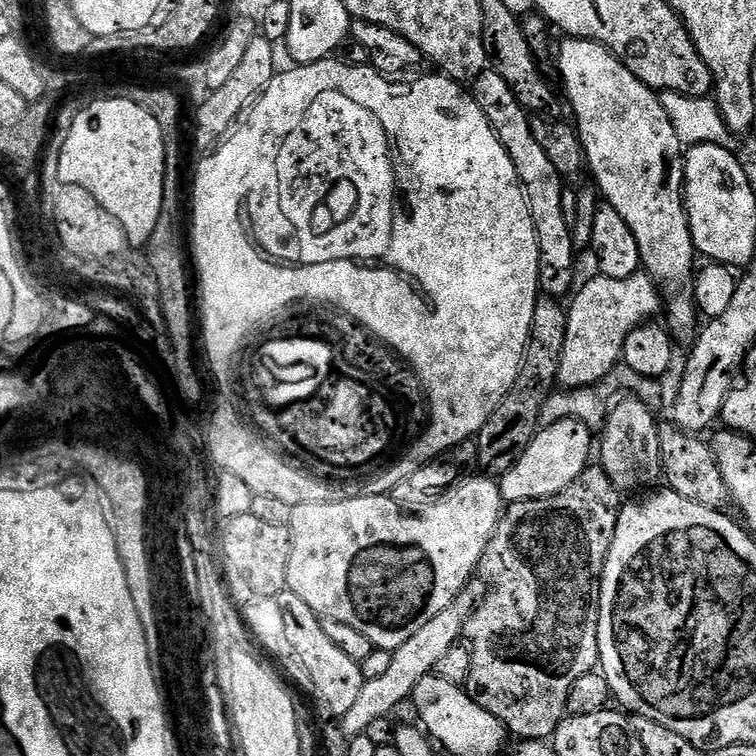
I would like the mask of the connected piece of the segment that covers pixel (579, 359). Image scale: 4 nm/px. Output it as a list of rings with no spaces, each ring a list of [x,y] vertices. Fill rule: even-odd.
[[[637,274],[629,280],[611,280],[608,276],[597,275],[595,279],[586,281],[580,293],[578,288],[571,297],[572,308],[570,304],[567,309],[568,325],[566,342],[560,355],[559,379],[565,385],[577,388],[604,379],[621,359],[628,333],[641,323],[640,311],[652,312],[656,304],[658,308],[658,292],[655,287],[647,288],[650,284],[647,275]],[[612,292],[624,292],[624,296],[615,296]]]

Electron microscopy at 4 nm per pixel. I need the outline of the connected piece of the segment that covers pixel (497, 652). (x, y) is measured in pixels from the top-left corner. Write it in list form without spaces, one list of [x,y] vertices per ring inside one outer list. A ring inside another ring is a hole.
[[[599,466],[585,468],[580,478],[553,496],[547,496],[541,500],[523,500],[517,504],[508,504],[506,511],[501,515],[499,523],[492,531],[488,544],[484,547],[484,553],[480,558],[478,576],[488,583],[488,593],[484,601],[472,612],[472,617],[465,619],[462,624],[462,636],[471,653],[466,691],[475,700],[482,710],[494,714],[509,733],[521,736],[521,741],[529,740],[547,741],[555,737],[556,727],[565,719],[568,710],[568,695],[570,686],[582,678],[582,674],[597,671],[600,660],[600,588],[602,589],[602,577],[604,575],[604,563],[608,557],[608,551],[612,545],[612,539],[616,533],[616,523],[620,517],[622,507],[621,493],[616,491],[614,482],[605,474]]]

